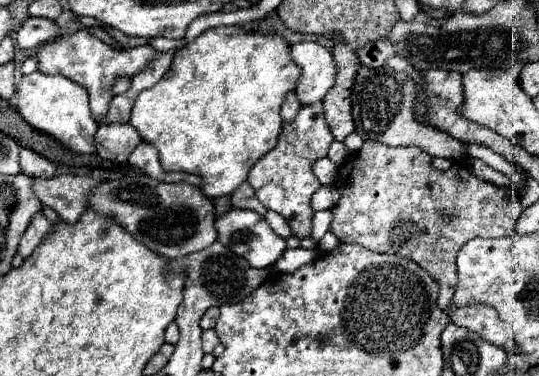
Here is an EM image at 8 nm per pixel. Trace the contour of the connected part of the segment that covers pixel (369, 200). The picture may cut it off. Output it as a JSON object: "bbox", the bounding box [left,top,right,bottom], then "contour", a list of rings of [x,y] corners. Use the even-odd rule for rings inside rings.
{"bbox":[331,140,523,310],"contour":[[[365,140],[363,148],[355,156],[351,156],[343,166],[339,166],[335,188],[339,190],[341,198],[331,208],[333,212],[331,232],[339,238],[339,242],[359,244],[373,252],[411,258],[439,282],[441,294],[437,298],[437,306],[443,310],[451,308],[451,298],[457,286],[455,258],[463,242],[479,236],[483,238],[511,236],[511,222],[515,222],[515,218],[519,218],[523,210],[513,188],[501,188],[477,178],[467,164],[457,162],[449,170],[441,172],[433,168],[431,156],[427,156],[427,152],[419,150],[417,146],[391,148],[375,140]]]}

